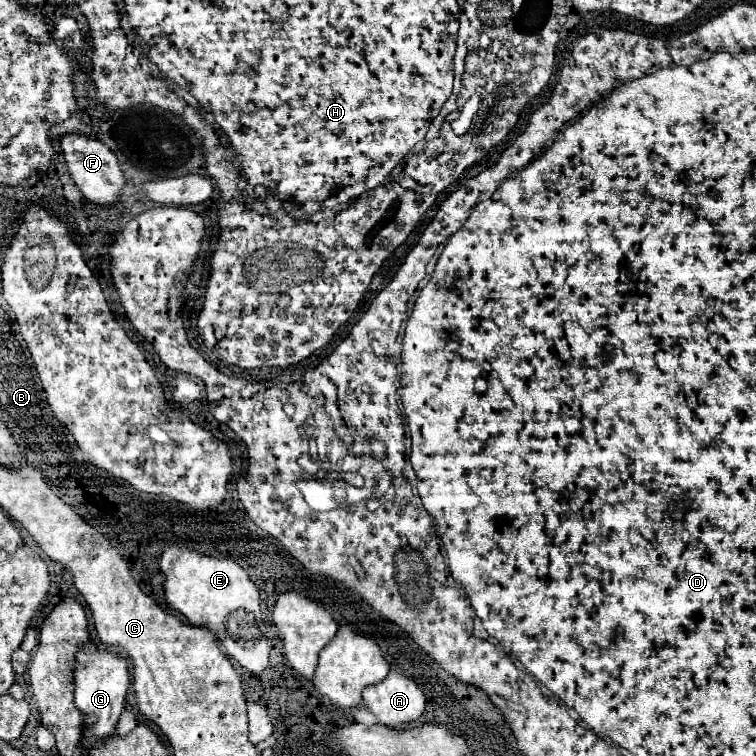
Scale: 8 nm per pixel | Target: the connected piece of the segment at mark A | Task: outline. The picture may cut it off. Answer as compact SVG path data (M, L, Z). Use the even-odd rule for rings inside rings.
M391 668L383 682L363 690L363 702L381 724L399 728L421 718L427 698L415 680Z

